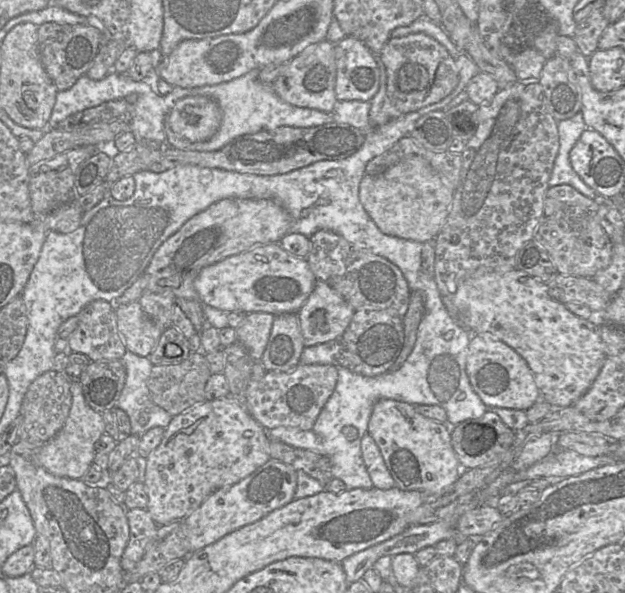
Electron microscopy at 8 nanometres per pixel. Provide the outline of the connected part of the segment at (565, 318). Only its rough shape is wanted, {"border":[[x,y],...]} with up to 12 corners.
{"border":[[516,268],[466,279],[465,329],[573,406],[607,358],[599,324]]}

